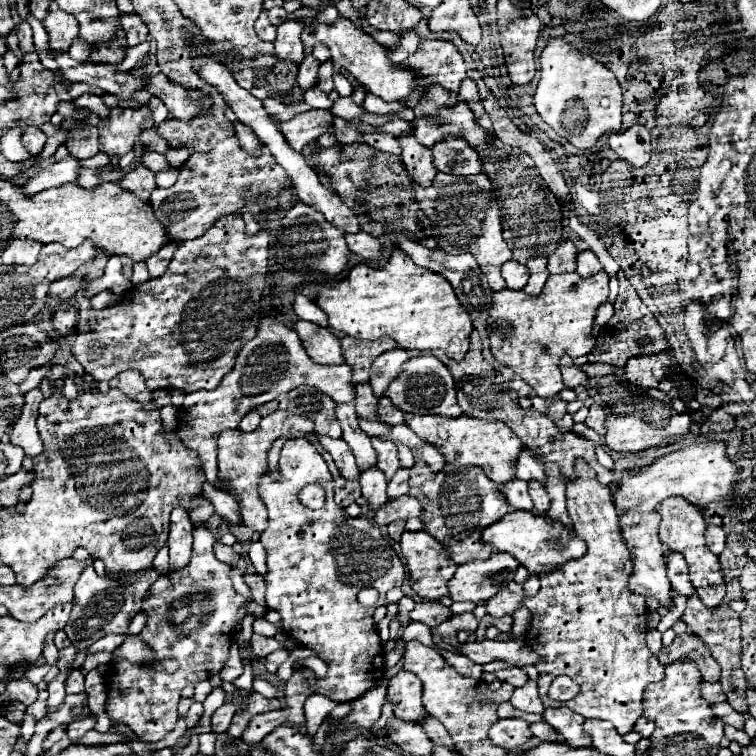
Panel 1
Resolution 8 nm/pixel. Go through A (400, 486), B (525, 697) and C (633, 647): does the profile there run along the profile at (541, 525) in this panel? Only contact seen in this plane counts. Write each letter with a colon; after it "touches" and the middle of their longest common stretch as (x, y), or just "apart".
A: apart
B: apart
C: touches (572, 558)

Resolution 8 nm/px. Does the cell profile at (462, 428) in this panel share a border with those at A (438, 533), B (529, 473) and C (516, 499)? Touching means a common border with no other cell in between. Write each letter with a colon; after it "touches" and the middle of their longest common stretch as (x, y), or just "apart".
A: touches (458, 465)
B: touches (515, 461)
C: touches (506, 482)

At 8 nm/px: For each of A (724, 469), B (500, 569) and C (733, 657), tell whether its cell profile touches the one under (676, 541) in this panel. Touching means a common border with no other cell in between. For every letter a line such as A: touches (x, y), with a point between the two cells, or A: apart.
A: touches (660, 515)
B: apart
C: touches (705, 604)

